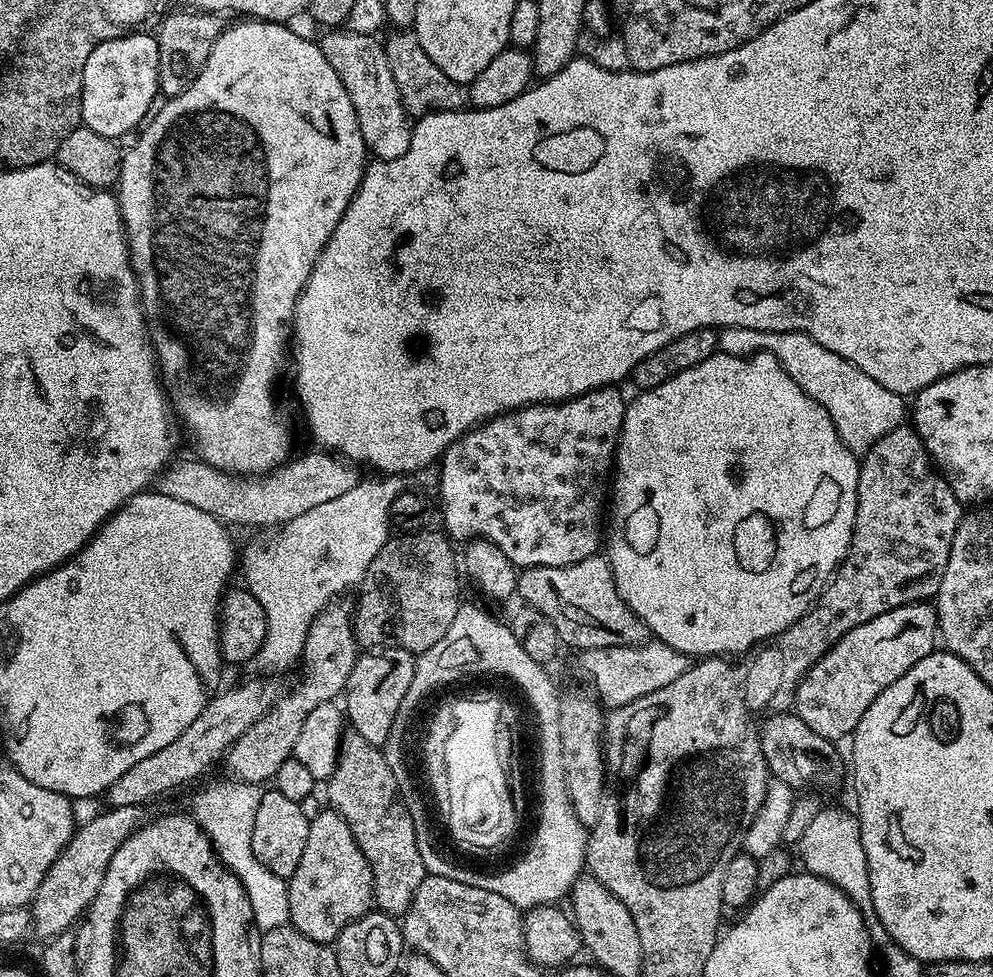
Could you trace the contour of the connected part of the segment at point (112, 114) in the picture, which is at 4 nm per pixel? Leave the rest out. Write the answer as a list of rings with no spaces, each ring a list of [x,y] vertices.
[[[139,30],[102,42],[86,59],[85,72],[82,74],[80,118],[83,127],[94,130],[94,134],[102,134],[107,140],[116,140],[127,132],[135,133],[143,125],[147,112],[153,111],[157,103],[160,51],[155,35],[147,36],[146,33]]]

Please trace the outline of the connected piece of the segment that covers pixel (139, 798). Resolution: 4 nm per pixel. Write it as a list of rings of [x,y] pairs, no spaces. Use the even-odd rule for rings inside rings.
[[[271,679],[248,680],[241,688],[228,688],[217,691],[216,695],[209,700],[202,714],[170,742],[170,746],[162,746],[158,754],[150,754],[150,758],[142,758],[142,762],[137,762],[135,766],[130,766],[118,782],[114,782],[106,793],[106,804],[109,809],[118,806],[134,806],[135,808],[147,805],[147,800],[156,800],[159,796],[164,796],[167,792],[172,792],[175,788],[180,788],[183,784],[188,784],[191,780],[199,778],[200,774],[216,759],[223,757],[258,718],[265,716],[273,704],[276,703],[278,689],[271,684]]]

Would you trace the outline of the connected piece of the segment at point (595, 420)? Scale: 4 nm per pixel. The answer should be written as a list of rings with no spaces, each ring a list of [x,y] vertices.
[[[616,386],[595,388],[586,394],[575,396],[573,400],[528,404],[524,408],[516,409],[515,412],[501,412],[499,416],[493,416],[483,424],[464,432],[444,451],[444,455],[438,461],[438,469],[440,468],[438,512],[441,517],[444,515],[443,531],[456,542],[467,542],[477,538],[494,542],[494,546],[498,546],[506,554],[506,558],[510,558],[510,562],[520,570],[534,566],[570,566],[574,562],[582,562],[582,558],[597,555],[601,551],[602,533],[606,528],[606,493],[610,488],[610,473],[614,468],[616,446],[620,443],[620,431],[624,425],[626,396],[623,396],[620,390]]]

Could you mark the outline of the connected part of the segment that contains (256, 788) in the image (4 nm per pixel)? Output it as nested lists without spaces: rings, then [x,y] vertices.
[[[227,778],[204,788],[196,796],[190,809],[191,815],[210,838],[216,856],[240,879],[250,898],[252,921],[261,933],[283,928],[290,921],[290,898],[285,877],[270,874],[266,866],[254,858],[254,846],[250,846],[250,834],[254,830],[254,814],[258,814],[258,802],[262,791],[259,784],[247,784],[244,780]]]

